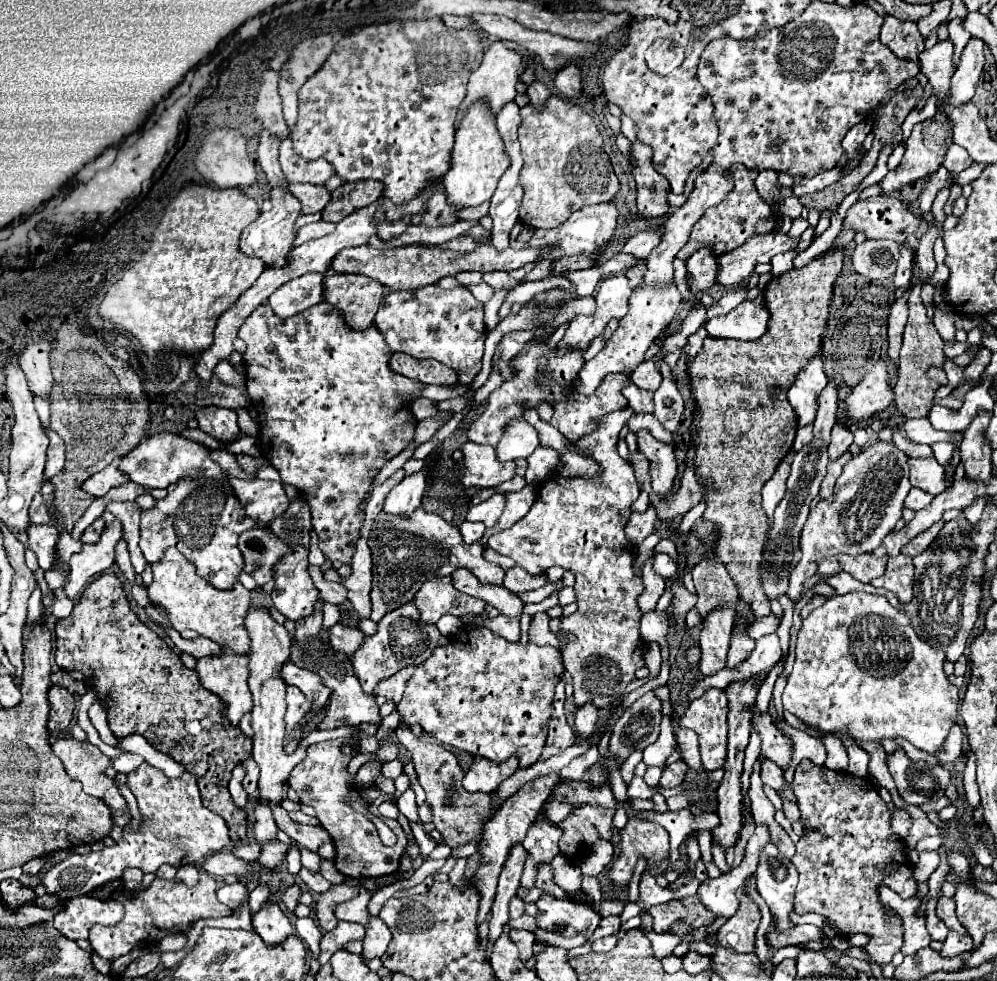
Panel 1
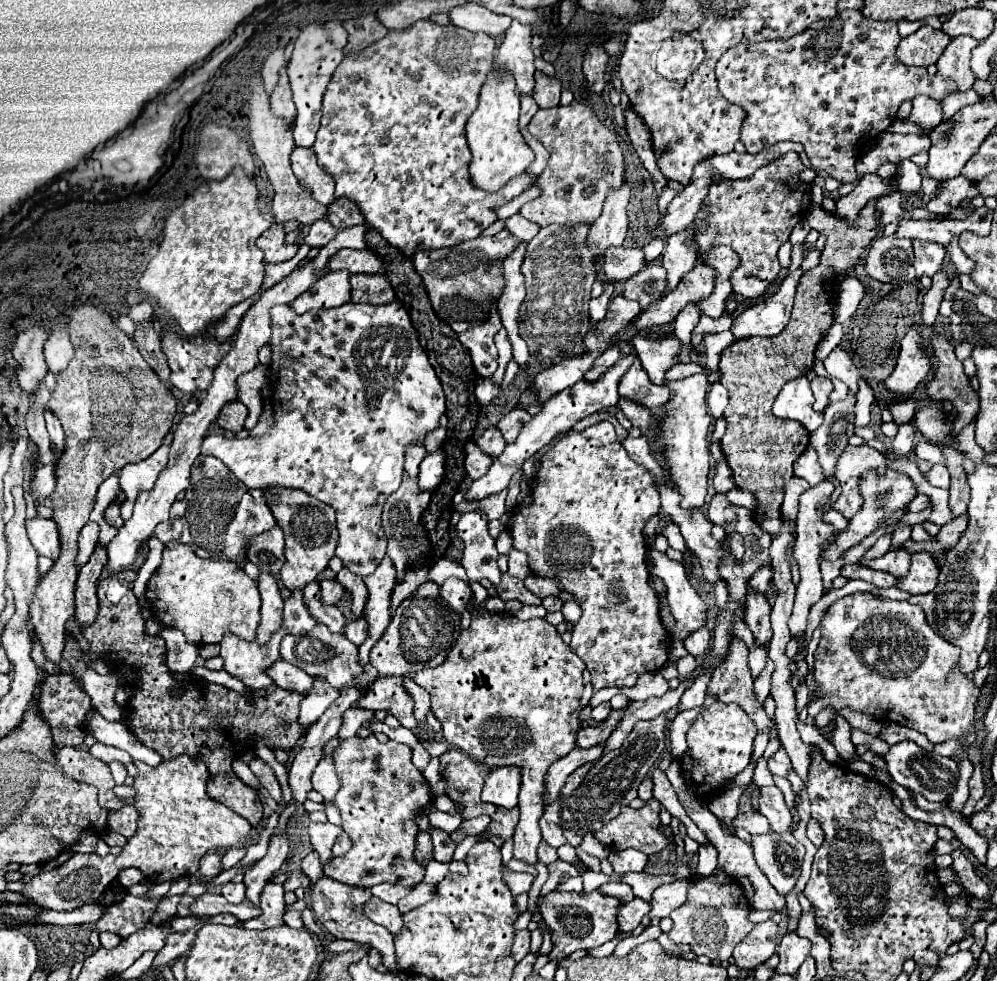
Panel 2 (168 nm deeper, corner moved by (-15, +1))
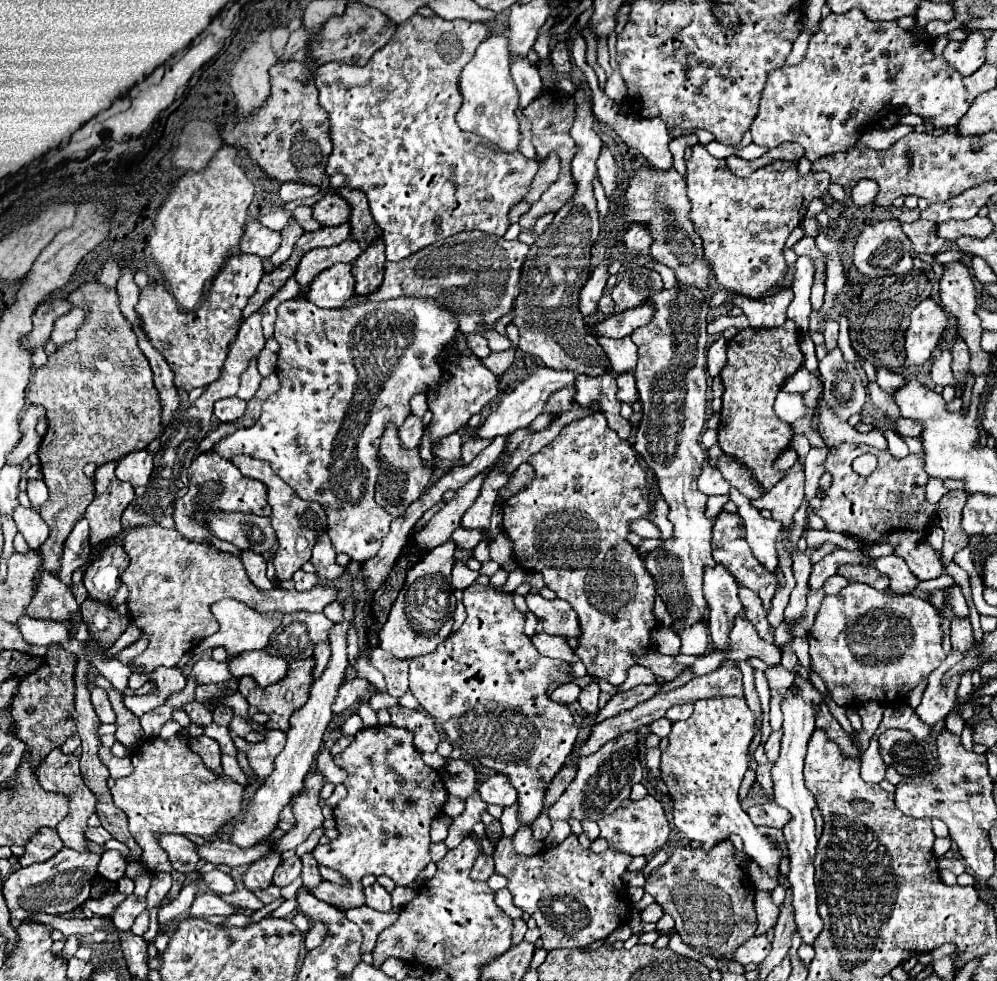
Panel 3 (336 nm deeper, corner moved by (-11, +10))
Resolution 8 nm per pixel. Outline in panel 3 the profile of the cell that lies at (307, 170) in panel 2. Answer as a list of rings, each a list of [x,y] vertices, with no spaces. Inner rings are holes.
[[[283,182],[279,196],[283,202],[293,202],[297,198],[305,198],[305,196],[313,196],[317,194],[321,188],[319,186],[311,186],[311,184],[301,184],[301,182]]]

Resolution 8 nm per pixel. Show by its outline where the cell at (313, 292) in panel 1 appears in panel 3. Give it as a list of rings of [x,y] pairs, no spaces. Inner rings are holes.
[[[333,264],[313,278],[305,298],[321,308],[341,308],[355,292],[351,264]]]

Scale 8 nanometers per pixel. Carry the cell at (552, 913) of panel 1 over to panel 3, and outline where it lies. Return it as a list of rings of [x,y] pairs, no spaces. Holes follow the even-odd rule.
[[[569,834],[559,846],[545,848],[531,858],[517,856],[511,846],[511,838],[501,838],[495,846],[495,872],[509,878],[507,888],[513,894],[515,906],[535,918],[543,948],[579,948],[595,940],[605,940],[619,924],[625,924],[631,912],[627,886],[621,876],[627,870],[631,856],[617,850],[605,850],[595,854],[579,846],[577,836]],[[513,862],[519,862],[519,880],[515,880]]]

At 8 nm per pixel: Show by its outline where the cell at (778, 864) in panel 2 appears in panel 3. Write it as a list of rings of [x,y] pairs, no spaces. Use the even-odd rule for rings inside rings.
[[[711,698],[697,700],[695,710],[687,720],[673,724],[669,748],[661,754],[661,778],[673,800],[673,820],[679,832],[701,844],[699,850],[709,852],[731,834],[743,838],[743,852],[759,864],[769,876],[779,876],[779,864],[789,854],[787,840],[781,828],[757,826],[747,812],[741,810],[737,792],[747,772],[747,748],[755,736],[755,714],[743,698]]]

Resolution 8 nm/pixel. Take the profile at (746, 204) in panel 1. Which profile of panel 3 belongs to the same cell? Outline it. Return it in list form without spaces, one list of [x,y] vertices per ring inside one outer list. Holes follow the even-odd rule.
[[[703,144],[693,146],[693,154],[687,160],[687,196],[691,202],[689,220],[693,222],[695,232],[703,238],[705,256],[717,276],[717,282],[747,298],[765,296],[773,286],[777,286],[787,268],[783,258],[785,240],[789,238],[793,228],[797,228],[805,218],[809,202],[815,196],[822,196],[829,184],[828,173],[801,176],[797,162],[789,160],[775,160],[747,178],[735,178],[731,176],[731,172],[727,172],[725,160],[707,154],[707,148]]]

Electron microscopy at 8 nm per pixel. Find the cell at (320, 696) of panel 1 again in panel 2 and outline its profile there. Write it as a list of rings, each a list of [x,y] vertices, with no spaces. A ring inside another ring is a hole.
[[[279,659],[275,661],[275,665],[271,665],[271,669],[267,669],[267,675],[273,679],[273,683],[281,689],[287,691],[297,691],[297,693],[307,693],[313,685],[313,677],[307,675],[305,671],[301,671],[299,667]]]

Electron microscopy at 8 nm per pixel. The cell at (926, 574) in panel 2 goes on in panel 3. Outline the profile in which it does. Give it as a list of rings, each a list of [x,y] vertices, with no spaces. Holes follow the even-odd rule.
[[[843,442],[829,448],[825,470],[833,474],[833,484],[825,492],[821,508],[815,512],[825,520],[829,530],[851,532],[870,545],[884,542],[893,544],[893,554],[901,556],[919,580],[931,580],[943,574],[939,554],[935,554],[935,550],[925,544],[929,526],[937,516],[937,504],[925,502],[925,484],[929,480],[929,474],[923,470],[921,452],[897,460],[889,454],[889,450],[877,450],[867,444]],[[863,452],[871,452],[877,456],[877,468],[871,476],[859,476],[851,468],[851,462]]]

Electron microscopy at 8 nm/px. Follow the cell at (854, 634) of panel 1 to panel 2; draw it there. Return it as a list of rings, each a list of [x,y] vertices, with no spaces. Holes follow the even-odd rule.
[[[853,593],[853,595],[841,597],[839,601],[835,601],[835,603],[827,609],[827,613],[825,613],[825,617],[823,617],[823,621],[821,621],[821,641],[819,641],[817,651],[815,651],[815,673],[813,673],[813,675],[815,675],[815,681],[817,681],[817,685],[819,685],[821,699],[813,701],[807,711],[809,711],[811,717],[815,717],[815,715],[819,715],[821,709],[825,709],[827,705],[829,705],[829,707],[835,707],[837,711],[849,707],[849,709],[861,711],[861,713],[865,713],[865,715],[869,715],[869,717],[877,717],[879,721],[885,719],[885,721],[893,721],[893,723],[905,725],[905,727],[909,727],[909,729],[915,729],[915,731],[923,733],[931,743],[941,743],[941,741],[947,741],[947,739],[957,739],[957,737],[961,737],[963,733],[969,732],[975,716],[977,699],[979,699],[979,695],[981,695],[979,687],[977,687],[971,679],[967,679],[965,675],[955,675],[955,673],[953,673],[953,667],[955,667],[957,661],[959,661],[959,647],[951,645],[949,641],[945,641],[943,637],[939,637],[939,635],[929,627],[927,619],[925,619],[925,613],[923,613],[923,609],[921,609],[919,605],[911,605],[911,603],[907,603],[907,601],[881,599],[881,597],[875,597],[875,595],[871,595],[871,593]]]

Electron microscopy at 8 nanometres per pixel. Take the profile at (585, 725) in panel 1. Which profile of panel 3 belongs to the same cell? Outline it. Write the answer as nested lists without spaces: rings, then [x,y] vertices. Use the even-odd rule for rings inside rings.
[[[589,684],[587,688],[583,688],[581,696],[579,696],[579,704],[587,714],[597,714],[599,710],[599,686],[597,684]]]

